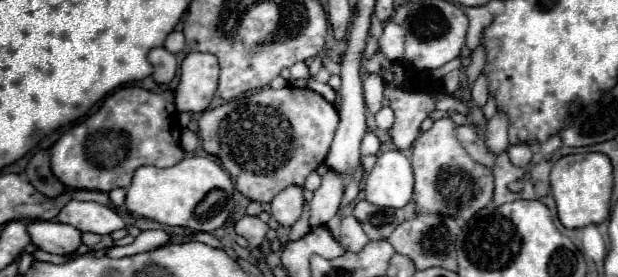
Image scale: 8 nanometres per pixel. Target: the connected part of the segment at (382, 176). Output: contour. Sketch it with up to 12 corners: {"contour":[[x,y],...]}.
{"contour":[[402,151],[378,155],[366,199],[378,207],[412,201],[414,175]]}

